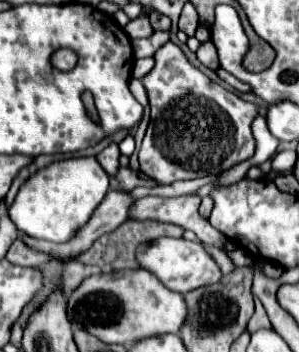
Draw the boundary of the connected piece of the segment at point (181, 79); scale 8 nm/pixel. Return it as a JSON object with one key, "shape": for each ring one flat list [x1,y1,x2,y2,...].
{"shape":[[171,41,155,53,155,69,143,77,149,95,151,121,139,149,141,171,161,185,217,175,253,157,255,139,251,123,257,105,245,103,235,93,213,83,193,67]]}

